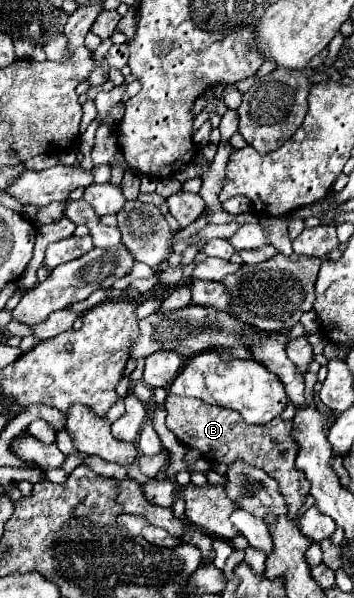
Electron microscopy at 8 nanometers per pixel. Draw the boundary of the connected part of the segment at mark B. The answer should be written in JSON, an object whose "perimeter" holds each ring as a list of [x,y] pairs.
{"perimeter":[[[167,395],[165,401],[167,411],[167,429],[175,433],[175,437],[185,443],[187,447],[199,449],[203,457],[215,463],[231,463],[235,459],[243,459],[249,465],[255,465],[263,469],[269,477],[277,479],[281,495],[287,503],[287,517],[295,519],[299,509],[305,503],[305,497],[309,495],[309,481],[301,477],[301,473],[295,469],[295,445],[289,437],[289,429],[293,421],[273,419],[265,425],[249,425],[241,419],[237,411],[221,409],[217,405],[207,405],[201,399],[195,397],[179,397],[179,395]]]}

